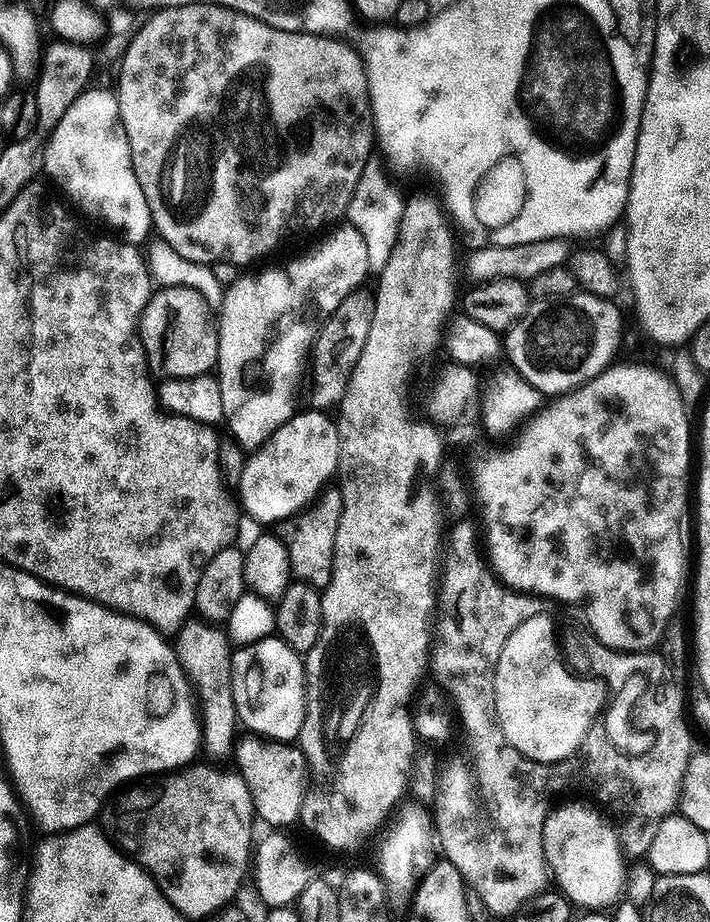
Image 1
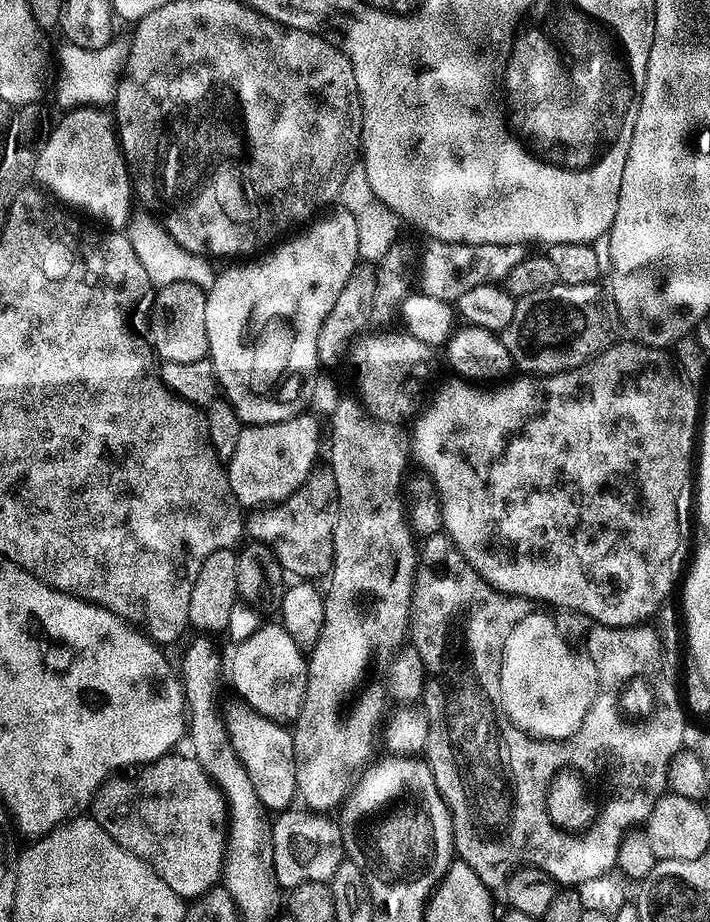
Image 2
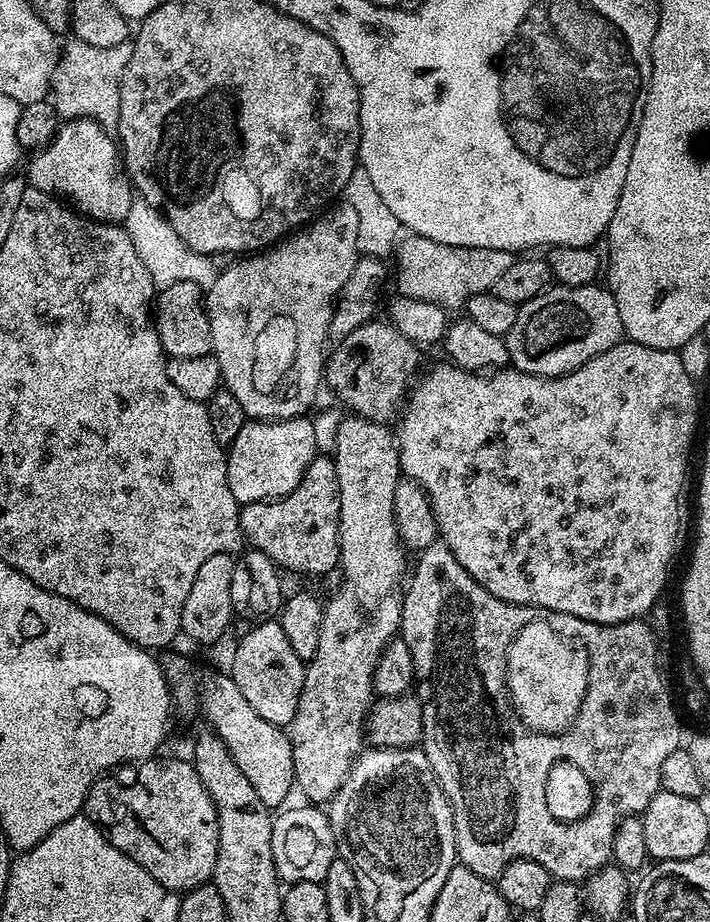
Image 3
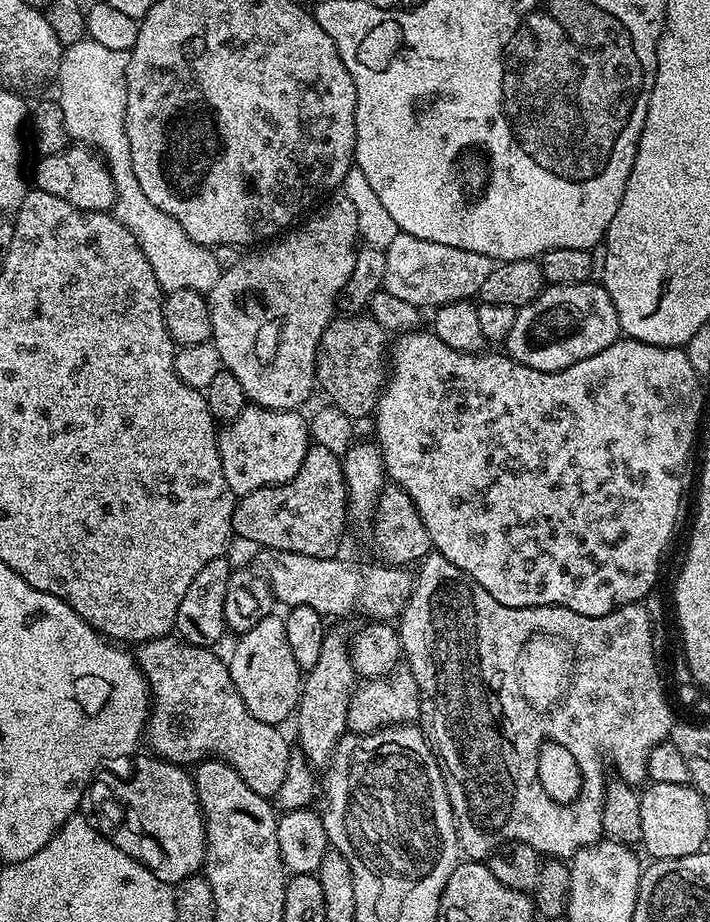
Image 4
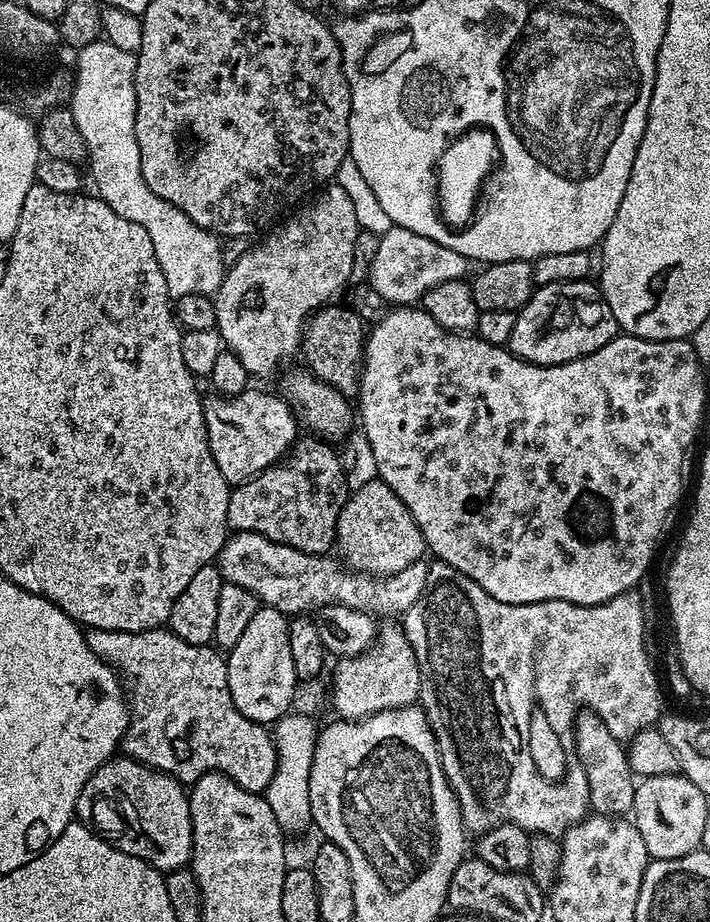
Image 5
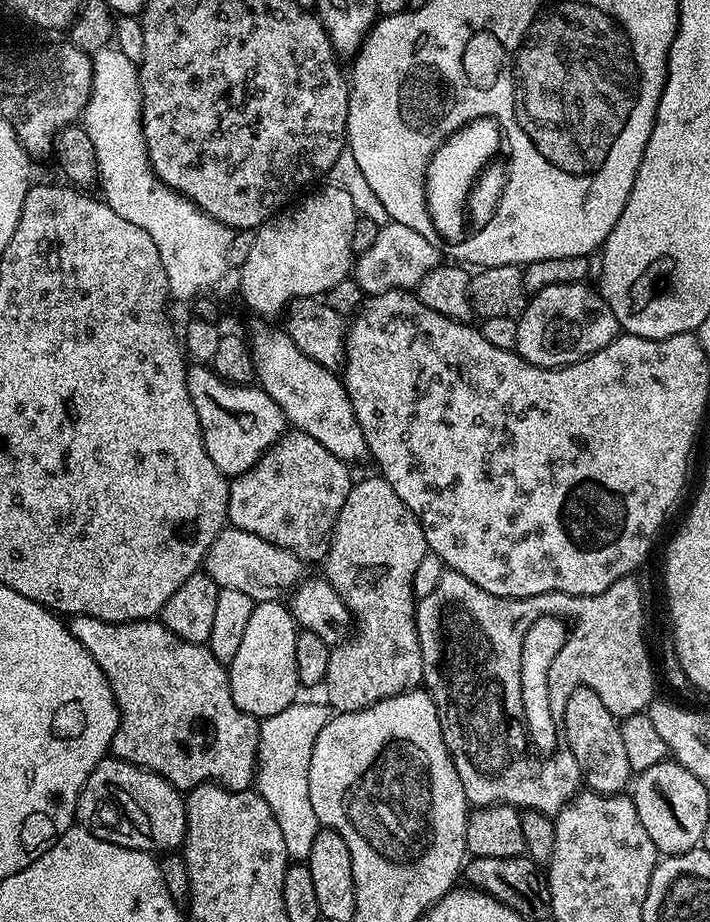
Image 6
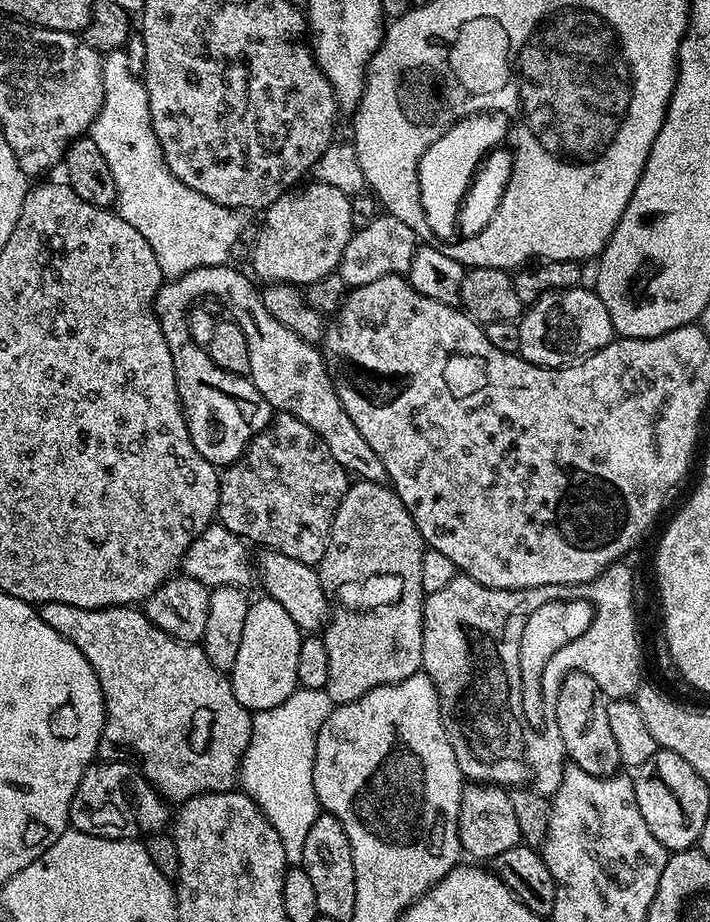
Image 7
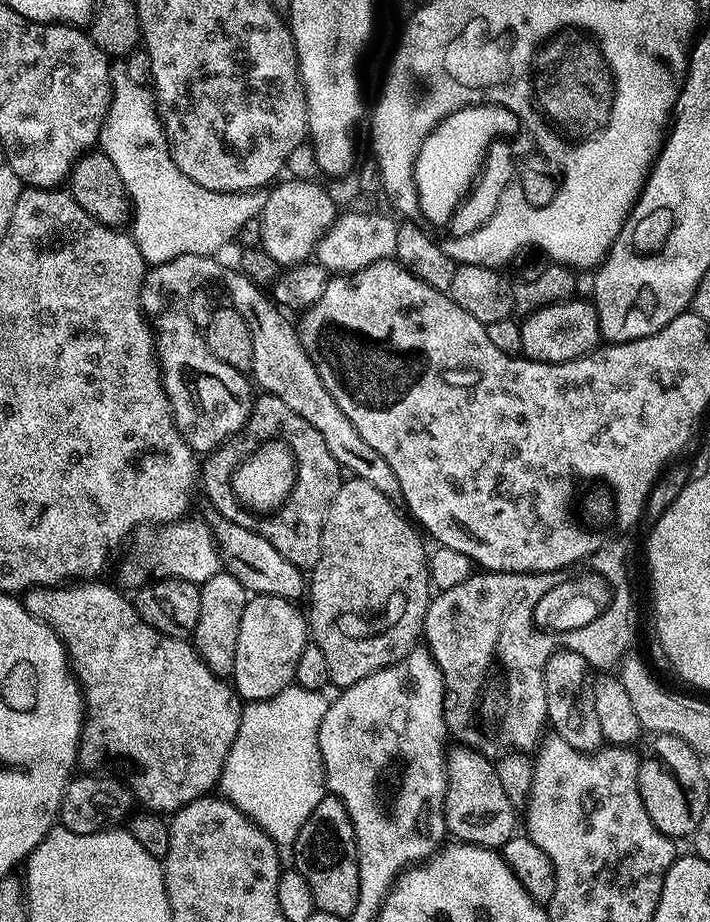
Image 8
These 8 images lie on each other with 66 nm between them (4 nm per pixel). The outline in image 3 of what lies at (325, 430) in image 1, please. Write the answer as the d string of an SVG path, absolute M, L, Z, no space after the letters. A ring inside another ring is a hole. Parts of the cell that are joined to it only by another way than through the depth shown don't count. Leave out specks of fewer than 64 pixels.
M304 416L289 420L252 420L238 430L238 438L227 445L228 485L241 506L259 500L274 500L290 494L318 454L316 428Z

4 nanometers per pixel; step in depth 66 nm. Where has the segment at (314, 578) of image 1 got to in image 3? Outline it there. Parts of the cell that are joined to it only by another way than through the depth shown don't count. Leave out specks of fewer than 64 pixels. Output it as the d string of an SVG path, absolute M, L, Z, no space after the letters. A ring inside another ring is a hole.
M317 454L310 462L310 466L306 470L306 474L302 478L302 482L298 482L298 486L294 486L294 490L290 490L290 494L279 497L274 500L259 500L253 504L243 505L240 509L240 531L245 541L249 540L251 547L257 552L264 552L271 560L281 569L290 568L294 572L306 572L312 576L324 575L326 572L337 571L340 562L340 535L338 534L338 522L340 521L340 495L338 494L338 470L336 469L335 459L331 455Z

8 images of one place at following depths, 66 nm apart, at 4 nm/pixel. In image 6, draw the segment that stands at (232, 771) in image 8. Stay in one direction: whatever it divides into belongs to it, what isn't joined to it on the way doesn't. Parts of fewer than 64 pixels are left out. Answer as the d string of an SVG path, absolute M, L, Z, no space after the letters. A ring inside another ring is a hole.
M294 702L286 706L286 710L278 710L278 714L265 716L259 721L260 741L256 755L255 791L270 806L274 818L278 818L278 827L282 830L282 838L286 842L289 857L296 862L307 861L310 846L322 827L320 819L314 814L314 806L310 806L310 754L314 754L314 742L326 726L330 718L327 703L300 704Z

